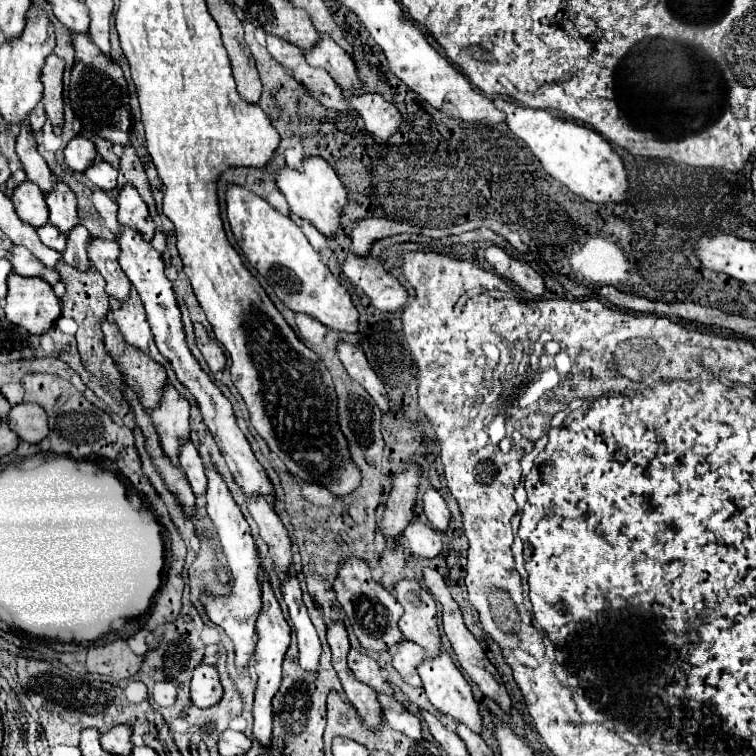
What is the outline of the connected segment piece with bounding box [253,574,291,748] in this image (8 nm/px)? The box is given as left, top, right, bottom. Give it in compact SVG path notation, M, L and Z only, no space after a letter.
M265 574L259 576L261 580L261 612L257 618L257 632L259 632L259 642L255 646L255 670L257 670L257 690L255 690L255 704L253 704L253 718L255 718L255 726L253 726L253 734L257 736L257 740L267 748L269 740L271 740L271 700L281 684L281 664L283 664L283 656L289 648L289 640L291 640L291 628L285 622L283 614L281 614L281 606L277 602L277 598L273 596L271 584L267 580Z

